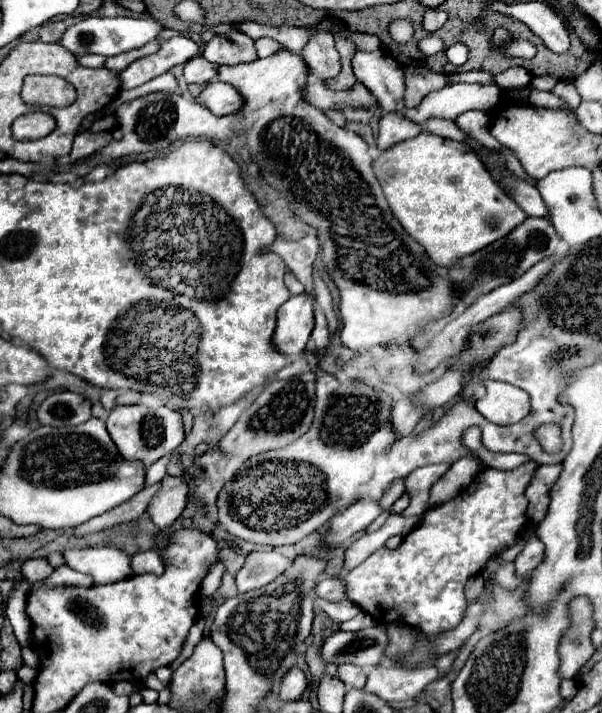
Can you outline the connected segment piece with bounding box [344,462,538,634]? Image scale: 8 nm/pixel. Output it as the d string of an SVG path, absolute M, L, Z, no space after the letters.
M528 462L510 472L502 472L496 468L482 470L474 478L474 482L456 498L440 504L438 508L430 508L424 520L402 540L396 550L380 548L360 566L350 570L344 576L346 596L362 610L366 610L376 622L382 622L382 618L384 622L404 622L418 630L424 630L424 634L452 630L452 626L456 626L456 622L460 622L460 618L464 616L464 606L468 606L464 598L464 584L468 582L468 578L480 572L484 568L484 562L492 558L492 554L514 546L522 528L526 526L528 500L524 496L524 490L530 484L536 466L536 462Z

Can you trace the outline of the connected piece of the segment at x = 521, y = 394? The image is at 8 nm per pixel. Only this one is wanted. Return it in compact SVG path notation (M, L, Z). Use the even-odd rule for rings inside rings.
M484 380L482 384L488 394L482 400L476 400L476 408L488 422L508 426L530 414L530 396L524 390L498 380Z

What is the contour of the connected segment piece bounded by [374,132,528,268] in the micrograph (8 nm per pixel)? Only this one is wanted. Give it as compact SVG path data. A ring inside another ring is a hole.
M420 132L416 138L404 140L382 152L374 162L374 170L380 178L392 212L396 214L396 218L400 218L400 224L408 230L408 234L412 234L412 238L418 238L418 242L426 248L426 254L438 266L456 266L464 256L470 256L484 246L504 238L528 218L528 214L512 198L508 198L508 194L500 190L500 186L496 186L482 160L476 158L476 152L472 152L466 142Z

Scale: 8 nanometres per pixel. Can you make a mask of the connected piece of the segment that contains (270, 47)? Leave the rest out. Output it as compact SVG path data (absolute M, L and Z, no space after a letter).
M260 38L255 41L255 47L258 53L258 58L266 58L266 56L270 56L272 52L276 52L278 48L282 48L276 40L272 40L272 38Z

